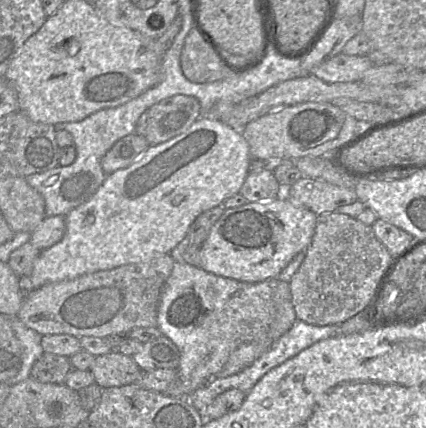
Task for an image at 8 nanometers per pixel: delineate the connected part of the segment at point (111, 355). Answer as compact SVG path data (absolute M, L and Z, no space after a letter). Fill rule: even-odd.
M118 350L96 356L89 371L95 383L103 389L135 384L141 375L141 369L132 357Z

